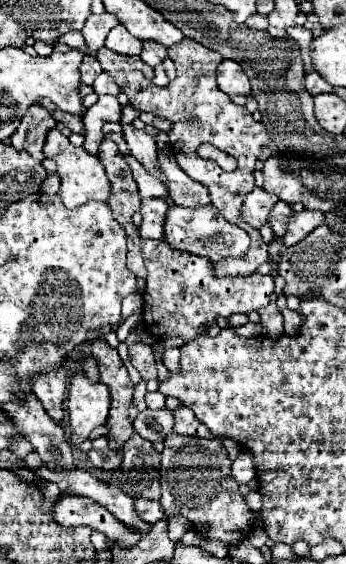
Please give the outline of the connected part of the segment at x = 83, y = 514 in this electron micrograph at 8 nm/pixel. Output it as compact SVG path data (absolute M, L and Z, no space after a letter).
M71 493L59 495L59 501L53 509L53 519L65 527L87 525L105 533L109 539L123 541L127 547L141 539L137 537L137 533L129 533L129 529L125 529L125 525L121 525L105 507L97 505L95 501L89 501L87 497L77 497Z

